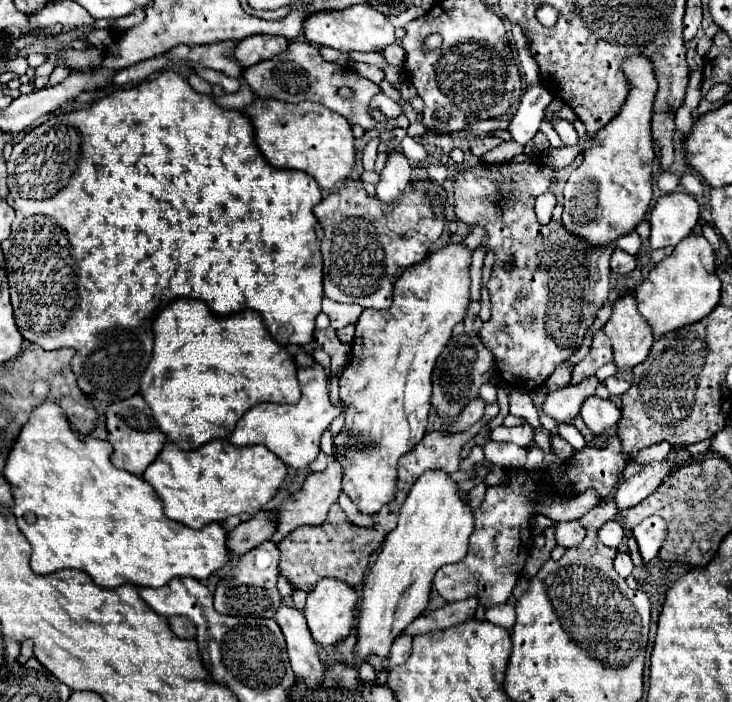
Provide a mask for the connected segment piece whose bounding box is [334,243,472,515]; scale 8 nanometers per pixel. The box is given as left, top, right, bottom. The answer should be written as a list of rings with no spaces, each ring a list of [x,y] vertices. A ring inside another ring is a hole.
[[[448,243],[442,249],[430,253],[422,263],[412,265],[410,269],[404,269],[404,273],[398,277],[398,281],[394,283],[394,297],[392,297],[392,305],[390,309],[364,309],[358,323],[356,323],[356,335],[352,341],[352,359],[348,363],[348,367],[344,369],[344,373],[340,375],[340,397],[342,401],[348,403],[346,409],[346,419],[350,419],[350,423],[344,423],[340,435],[334,439],[336,445],[336,457],[342,461],[344,465],[344,481],[342,481],[342,491],[352,499],[352,503],[360,509],[360,513],[366,515],[374,515],[378,513],[386,503],[394,501],[396,495],[396,477],[398,477],[398,459],[406,453],[410,453],[418,441],[422,441],[422,437],[426,435],[426,425],[428,425],[428,411],[430,411],[430,395],[432,395],[432,369],[436,365],[438,355],[442,353],[442,349],[446,347],[446,343],[450,341],[452,329],[462,323],[462,319],[466,317],[468,305],[470,305],[470,259],[472,259],[472,251],[466,249],[462,243]]]

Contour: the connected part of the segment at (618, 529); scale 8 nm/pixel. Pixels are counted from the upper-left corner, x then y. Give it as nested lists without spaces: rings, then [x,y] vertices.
[[[618,517],[606,521],[606,525],[602,525],[602,529],[598,529],[598,539],[612,549],[618,549],[624,541],[624,527],[618,521]]]

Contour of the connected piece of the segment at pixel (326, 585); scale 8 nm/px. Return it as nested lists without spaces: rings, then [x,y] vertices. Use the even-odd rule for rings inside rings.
[[[322,579],[318,581],[318,585],[308,593],[308,599],[306,599],[306,607],[304,607],[304,617],[308,621],[308,627],[310,627],[310,633],[314,637],[316,643],[320,645],[334,645],[338,639],[346,637],[352,629],[352,611],[356,607],[356,591],[338,581],[338,579]]]

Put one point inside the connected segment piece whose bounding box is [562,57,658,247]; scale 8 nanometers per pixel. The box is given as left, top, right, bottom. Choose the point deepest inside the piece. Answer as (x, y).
(608, 195)

